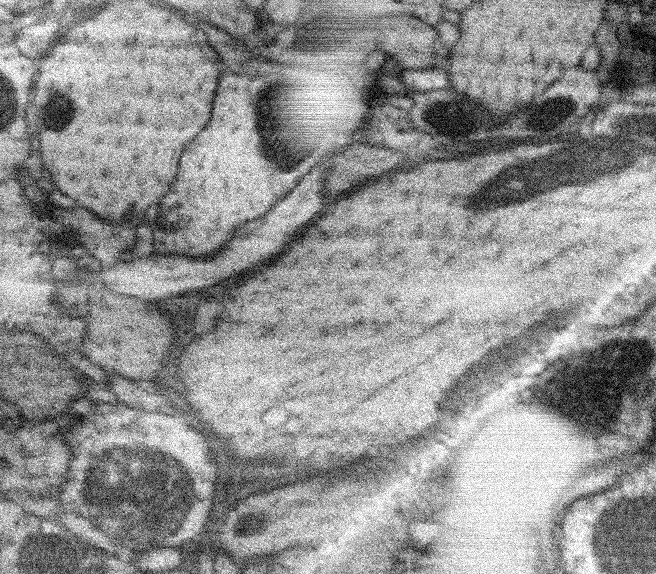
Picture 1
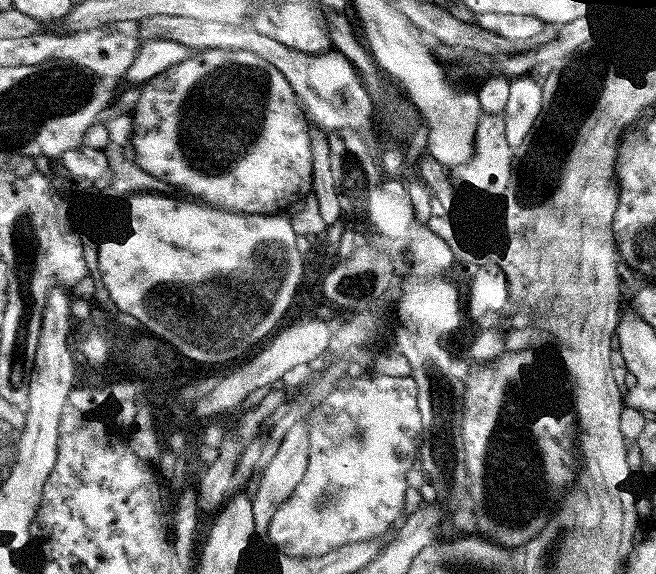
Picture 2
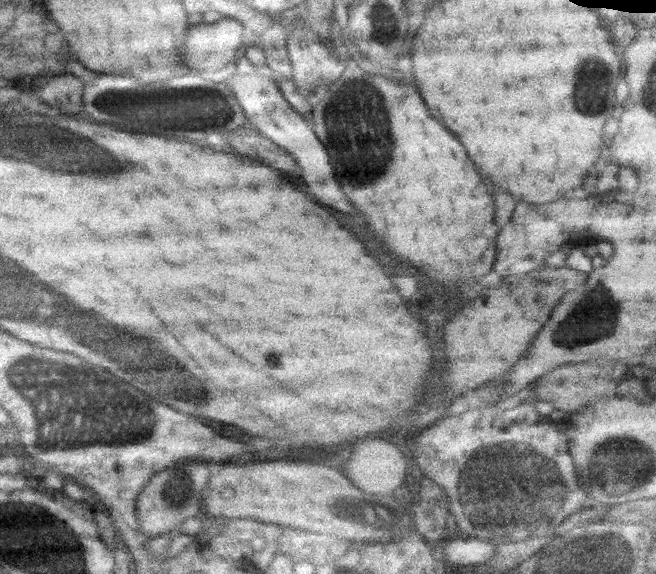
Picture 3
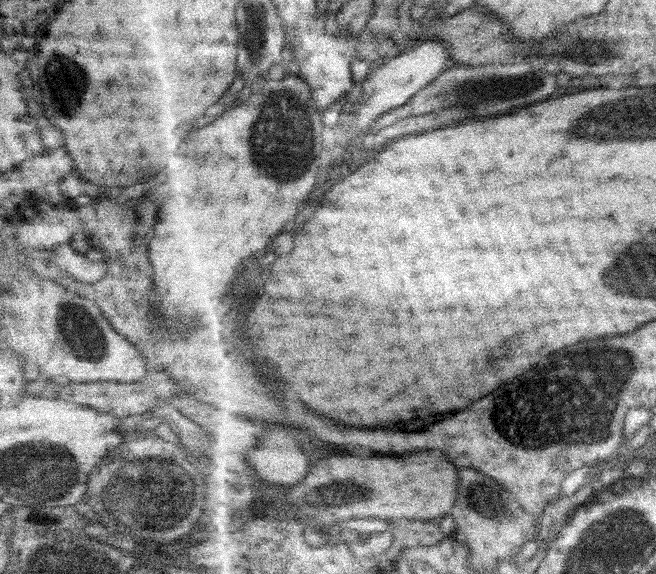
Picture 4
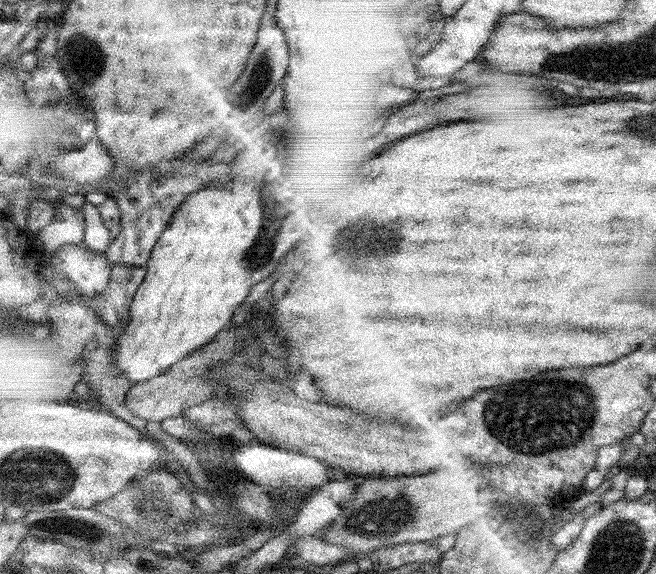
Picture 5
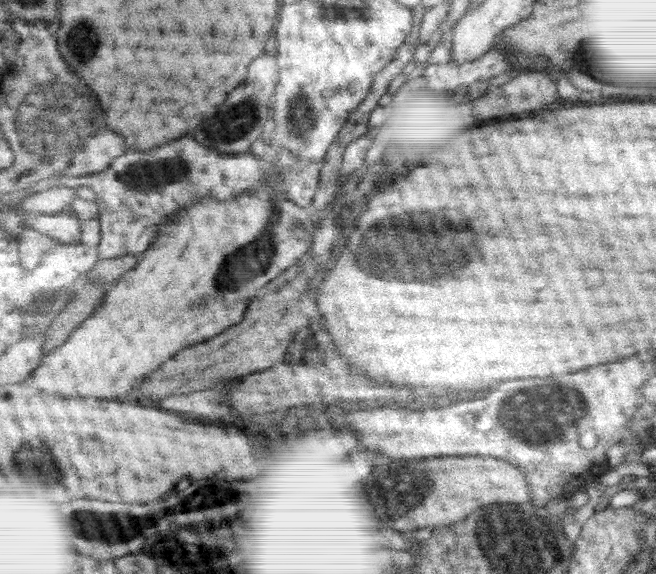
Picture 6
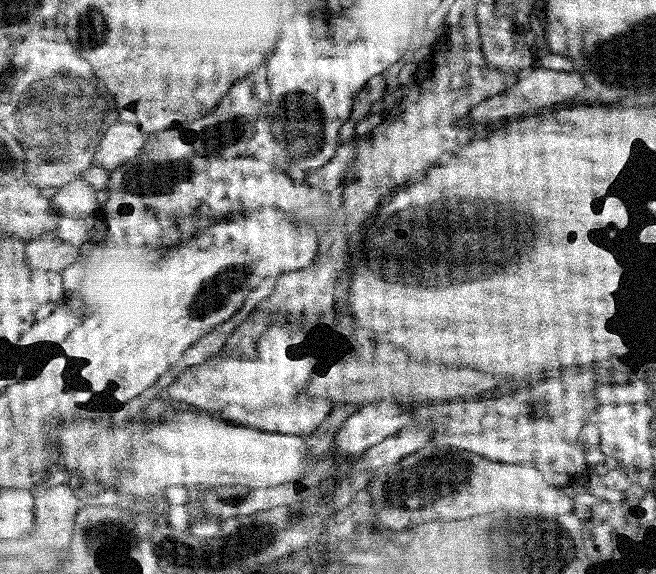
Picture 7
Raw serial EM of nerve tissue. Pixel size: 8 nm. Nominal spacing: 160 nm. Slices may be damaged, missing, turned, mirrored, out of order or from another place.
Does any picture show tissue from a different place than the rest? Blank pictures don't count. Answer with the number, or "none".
2

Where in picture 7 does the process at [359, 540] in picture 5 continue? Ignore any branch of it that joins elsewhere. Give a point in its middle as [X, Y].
[439, 484]

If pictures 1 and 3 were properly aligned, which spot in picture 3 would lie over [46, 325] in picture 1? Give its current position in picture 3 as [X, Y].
[595, 325]

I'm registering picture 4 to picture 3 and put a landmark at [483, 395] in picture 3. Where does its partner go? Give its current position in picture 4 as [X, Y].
[173, 405]

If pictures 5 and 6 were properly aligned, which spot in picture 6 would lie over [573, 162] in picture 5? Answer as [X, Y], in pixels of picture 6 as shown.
[567, 172]

